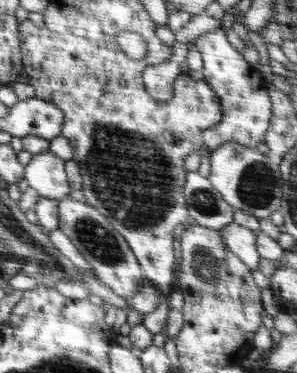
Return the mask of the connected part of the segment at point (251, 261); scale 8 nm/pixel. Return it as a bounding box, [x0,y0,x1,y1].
[221,223,261,269]

